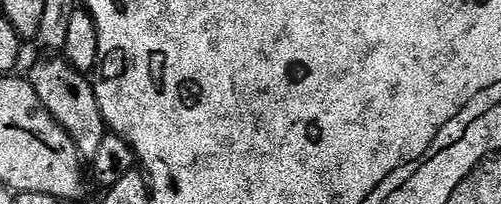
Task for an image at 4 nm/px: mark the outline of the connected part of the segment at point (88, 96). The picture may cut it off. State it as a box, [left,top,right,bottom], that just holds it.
[29,57,109,157]

